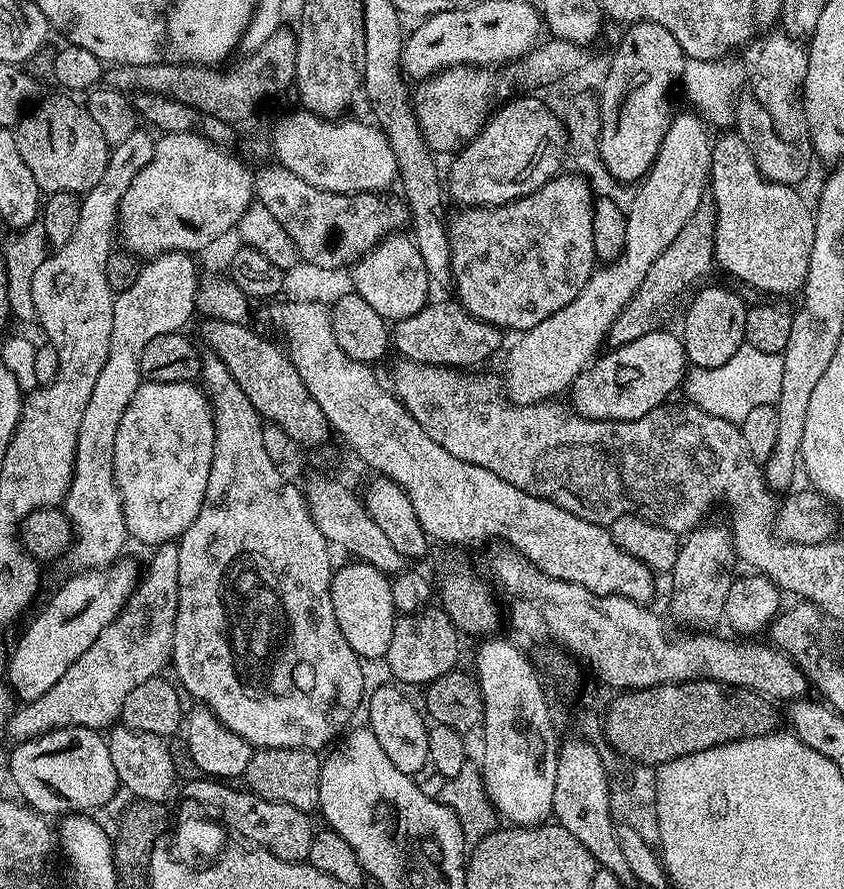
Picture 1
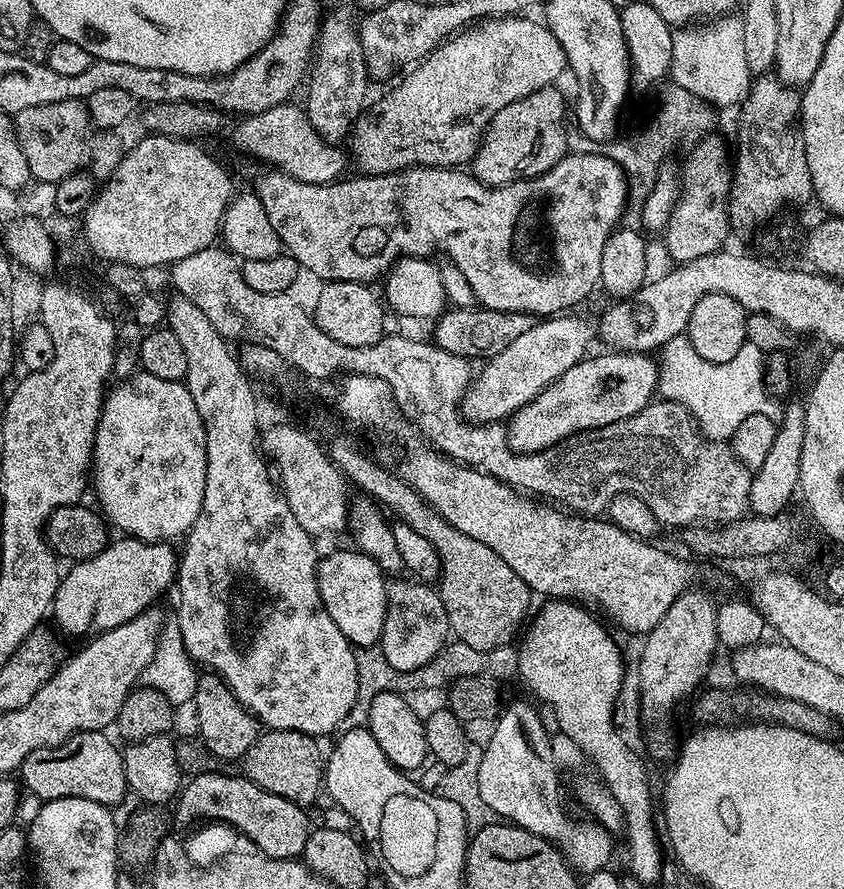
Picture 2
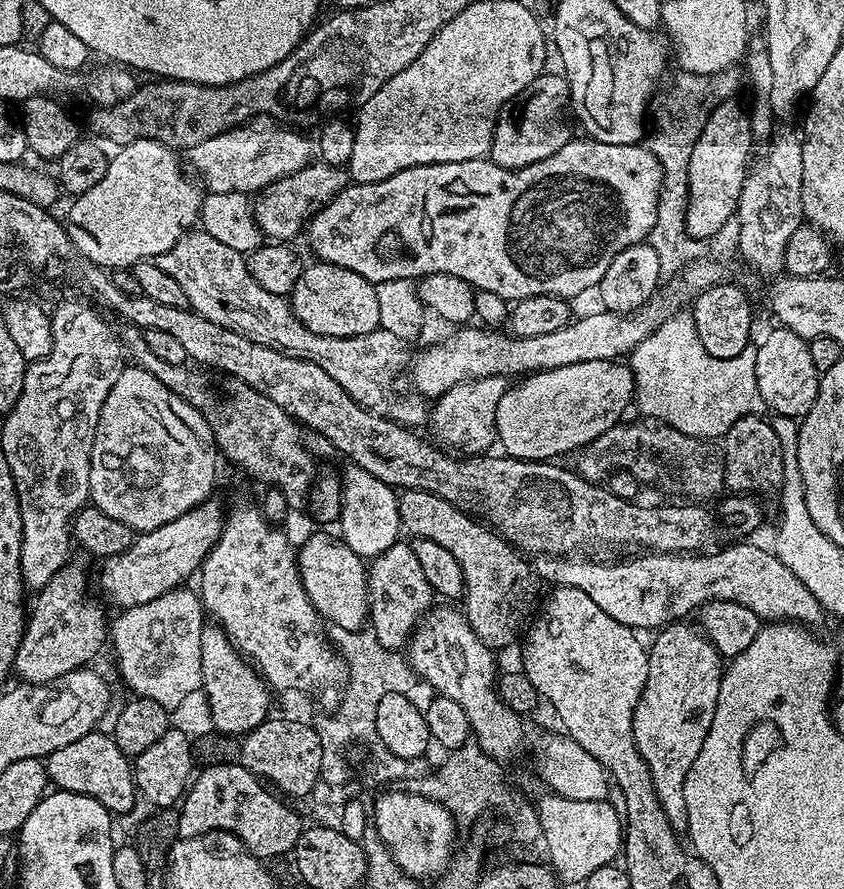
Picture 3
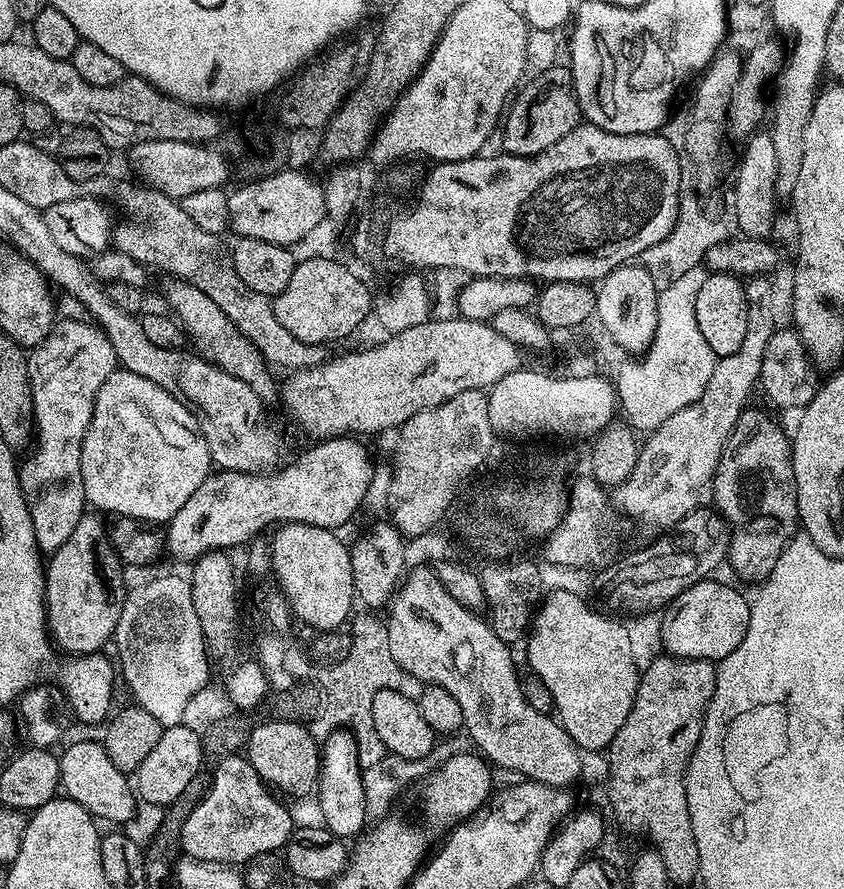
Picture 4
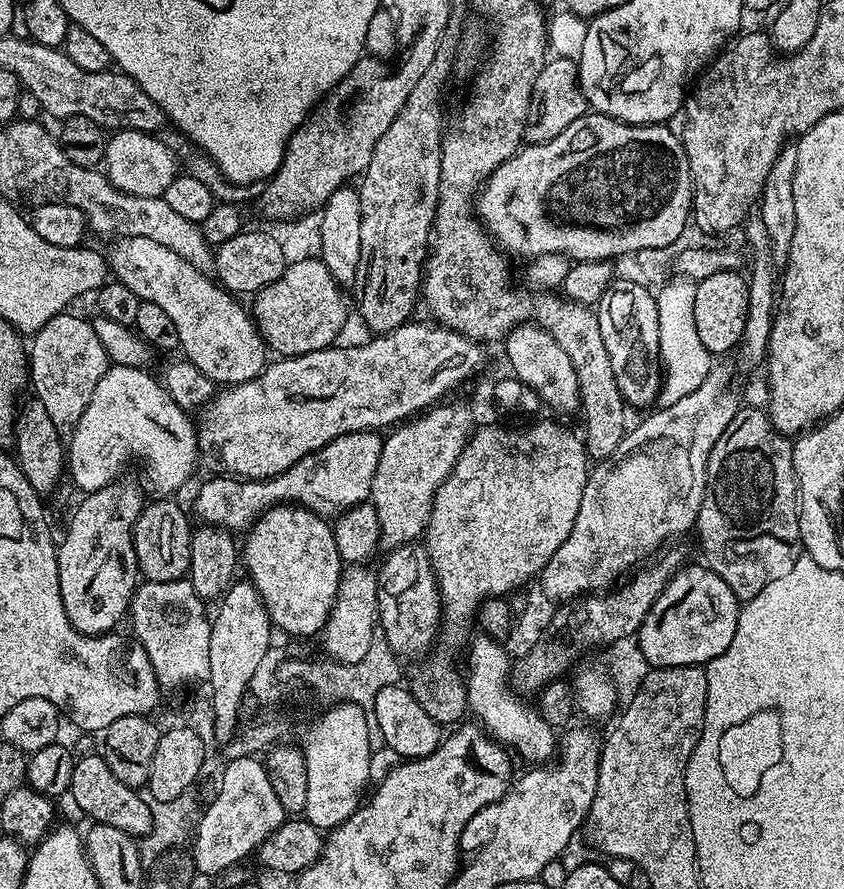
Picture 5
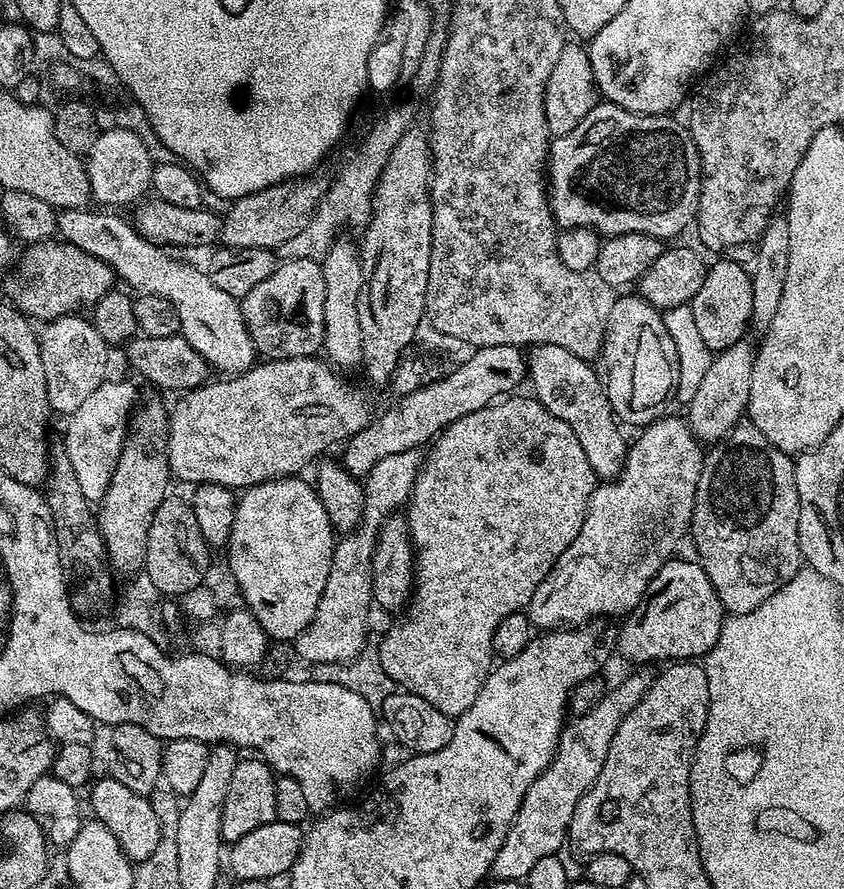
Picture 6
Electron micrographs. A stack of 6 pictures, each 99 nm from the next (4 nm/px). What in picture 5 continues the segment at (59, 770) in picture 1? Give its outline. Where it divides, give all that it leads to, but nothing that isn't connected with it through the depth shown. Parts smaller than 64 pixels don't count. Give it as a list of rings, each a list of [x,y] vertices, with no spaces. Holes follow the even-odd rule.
[[[89,754],[80,756],[74,766],[74,778],[70,796],[76,799],[76,804],[89,816],[89,821],[118,826],[118,830],[133,838],[143,838],[150,834],[152,829],[152,815],[147,799],[139,791],[126,786],[118,778],[114,778],[114,770],[106,766],[101,756]]]

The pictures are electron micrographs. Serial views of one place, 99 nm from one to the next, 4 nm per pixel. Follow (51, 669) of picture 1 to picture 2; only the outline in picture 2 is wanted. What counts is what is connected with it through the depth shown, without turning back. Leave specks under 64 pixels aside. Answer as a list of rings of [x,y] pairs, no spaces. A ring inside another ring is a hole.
[[[131,538],[113,539],[108,547],[101,550],[98,554],[94,554],[85,560],[77,560],[71,565],[72,568],[63,573],[60,577],[60,585],[56,591],[56,600],[52,603],[51,615],[57,618],[60,625],[67,630],[68,633],[74,636],[84,636],[83,638],[91,638],[99,636],[101,632],[109,632],[111,628],[122,626],[126,622],[130,622],[130,618],[134,618],[138,614],[145,612],[147,608],[153,607],[157,603],[156,599],[167,590],[168,587],[173,587],[174,581],[178,576],[178,552],[177,549],[172,549],[173,545],[168,542],[153,542],[151,540],[133,540]]]

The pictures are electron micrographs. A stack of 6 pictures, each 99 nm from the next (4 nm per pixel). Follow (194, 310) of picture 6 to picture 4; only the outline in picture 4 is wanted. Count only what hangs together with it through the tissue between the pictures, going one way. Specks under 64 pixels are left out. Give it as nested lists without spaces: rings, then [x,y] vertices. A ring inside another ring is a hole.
[[[176,280],[167,288],[166,300],[172,308],[171,313],[182,325],[189,341],[194,342],[193,347],[199,355],[211,361],[212,364],[217,364],[227,373],[234,374],[242,382],[246,382],[264,403],[271,404],[272,401],[276,402],[279,399],[278,384],[275,384],[269,372],[271,369],[266,367],[261,353],[241,335],[233,323],[226,318],[226,314],[223,314],[210,298],[207,298],[197,287]]]

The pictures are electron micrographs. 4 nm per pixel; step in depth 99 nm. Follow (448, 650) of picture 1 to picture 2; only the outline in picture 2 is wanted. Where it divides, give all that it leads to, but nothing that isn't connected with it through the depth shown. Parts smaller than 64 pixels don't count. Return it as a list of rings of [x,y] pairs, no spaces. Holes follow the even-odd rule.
[[[396,578],[388,584],[388,613],[382,622],[378,649],[395,671],[412,672],[426,666],[450,640],[446,610],[439,591],[431,583]]]

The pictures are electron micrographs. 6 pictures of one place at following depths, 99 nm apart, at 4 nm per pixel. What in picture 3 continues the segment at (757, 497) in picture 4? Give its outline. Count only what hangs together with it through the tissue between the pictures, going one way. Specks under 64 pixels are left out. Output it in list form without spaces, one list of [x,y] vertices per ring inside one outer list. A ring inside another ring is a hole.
[[[749,414],[734,422],[722,438],[724,487],[736,494],[775,493],[782,482],[782,442],[778,442],[778,434],[774,434],[771,423],[756,415]]]

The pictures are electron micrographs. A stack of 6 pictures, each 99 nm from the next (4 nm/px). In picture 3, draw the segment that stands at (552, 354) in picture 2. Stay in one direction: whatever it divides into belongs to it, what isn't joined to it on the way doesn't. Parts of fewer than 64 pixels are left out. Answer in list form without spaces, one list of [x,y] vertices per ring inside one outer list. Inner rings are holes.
[[[487,376],[477,380],[467,380],[438,397],[430,410],[430,429],[441,440],[441,445],[460,454],[484,454],[491,444],[497,443],[496,411],[498,398],[510,387],[509,381],[502,376]]]

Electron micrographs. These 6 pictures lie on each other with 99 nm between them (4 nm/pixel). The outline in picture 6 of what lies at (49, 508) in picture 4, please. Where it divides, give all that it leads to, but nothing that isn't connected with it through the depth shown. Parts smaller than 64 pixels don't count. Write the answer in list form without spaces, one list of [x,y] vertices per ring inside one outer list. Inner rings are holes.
[[[80,314],[59,317],[47,321],[39,333],[42,365],[46,372],[46,391],[49,394],[49,406],[53,413],[61,412],[64,418],[72,415],[98,386],[103,384],[108,372],[108,352],[110,345],[98,334],[91,319],[84,320]]]

